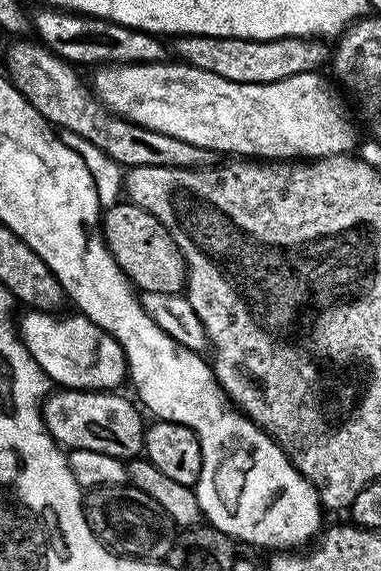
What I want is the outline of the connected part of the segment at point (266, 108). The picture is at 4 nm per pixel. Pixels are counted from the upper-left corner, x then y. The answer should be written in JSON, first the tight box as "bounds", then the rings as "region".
{"bounds":[90,61,358,161],"region":[[[179,61],[109,63],[97,66],[93,71],[96,72],[92,75],[92,83],[90,79],[91,90],[108,110],[131,123],[166,133],[166,137],[178,137],[178,141],[205,147],[213,153],[225,151],[228,154],[225,156],[228,157],[255,157],[260,161],[315,161],[331,155],[347,155],[355,152],[358,147],[356,127],[344,108],[345,100],[341,92],[331,82],[328,84],[323,79],[323,74],[314,71],[286,77],[286,81],[262,85],[226,81],[214,73],[206,73],[206,69],[198,69],[190,63]]]}

